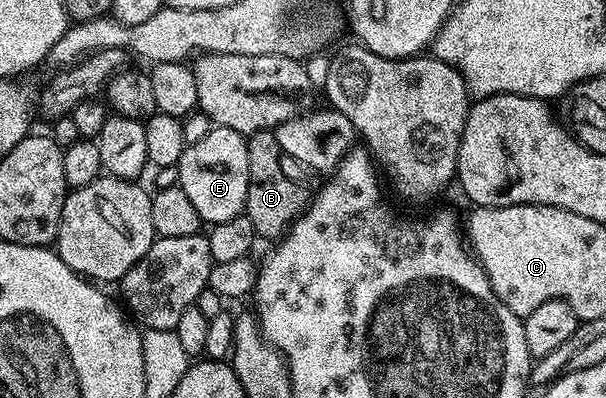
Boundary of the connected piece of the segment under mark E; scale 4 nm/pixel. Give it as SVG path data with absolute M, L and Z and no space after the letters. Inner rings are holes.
M211 126L204 137L195 143L187 143L176 168L177 186L188 193L196 213L203 224L213 225L230 221L243 214L248 193L248 149L247 136L227 127Z

